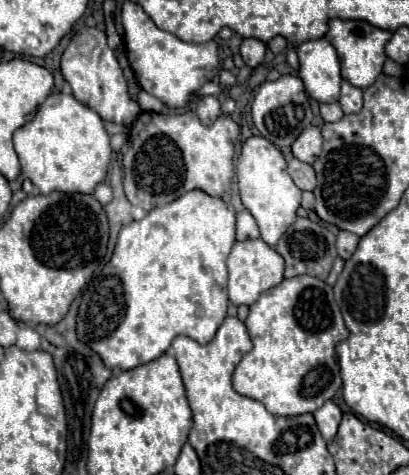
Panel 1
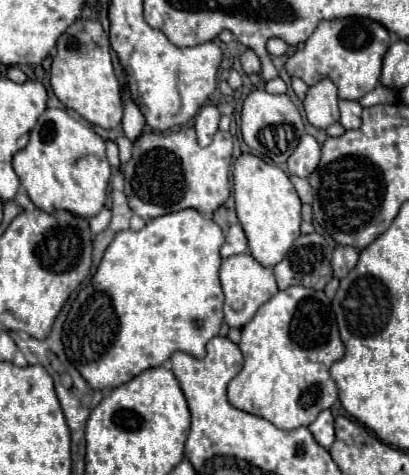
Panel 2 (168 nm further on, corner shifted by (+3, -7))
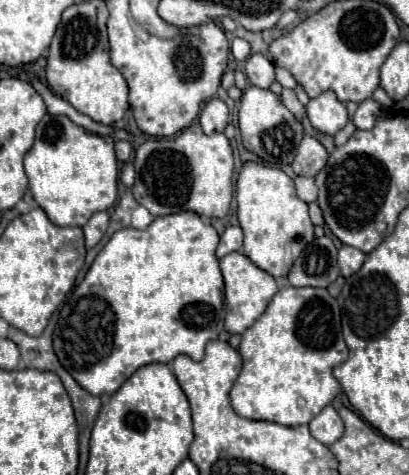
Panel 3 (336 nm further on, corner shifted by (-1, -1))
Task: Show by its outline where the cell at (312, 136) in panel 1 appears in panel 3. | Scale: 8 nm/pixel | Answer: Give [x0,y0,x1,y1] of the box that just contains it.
[293,135,327,177]

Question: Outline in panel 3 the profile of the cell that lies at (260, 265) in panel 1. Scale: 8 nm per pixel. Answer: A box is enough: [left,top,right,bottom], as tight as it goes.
[219,253,277,335]

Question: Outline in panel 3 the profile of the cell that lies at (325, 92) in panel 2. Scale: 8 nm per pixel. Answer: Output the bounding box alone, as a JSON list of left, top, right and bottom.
[307,93,349,135]

